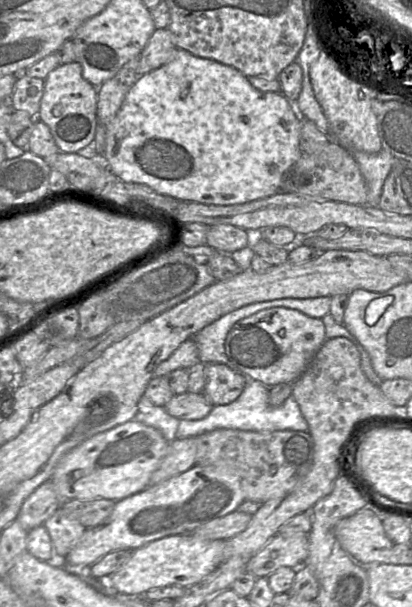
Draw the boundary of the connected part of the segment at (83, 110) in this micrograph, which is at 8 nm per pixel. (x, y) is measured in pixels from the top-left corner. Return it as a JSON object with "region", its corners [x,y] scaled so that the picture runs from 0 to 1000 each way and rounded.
{"region":[[[189,100],[146,105],[109,129],[90,196],[121,213],[143,247],[187,252],[231,227],[235,211],[235,143],[204,130]]]}

